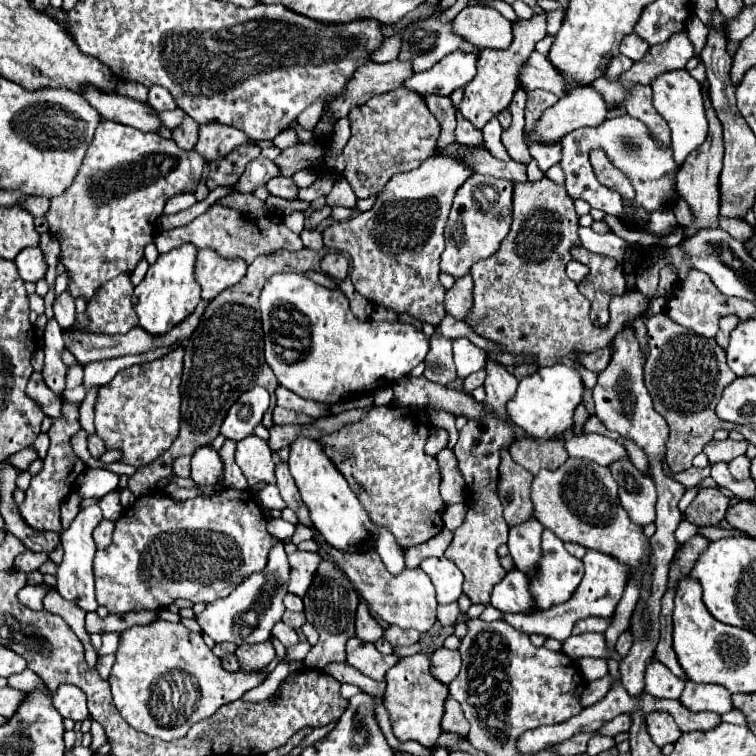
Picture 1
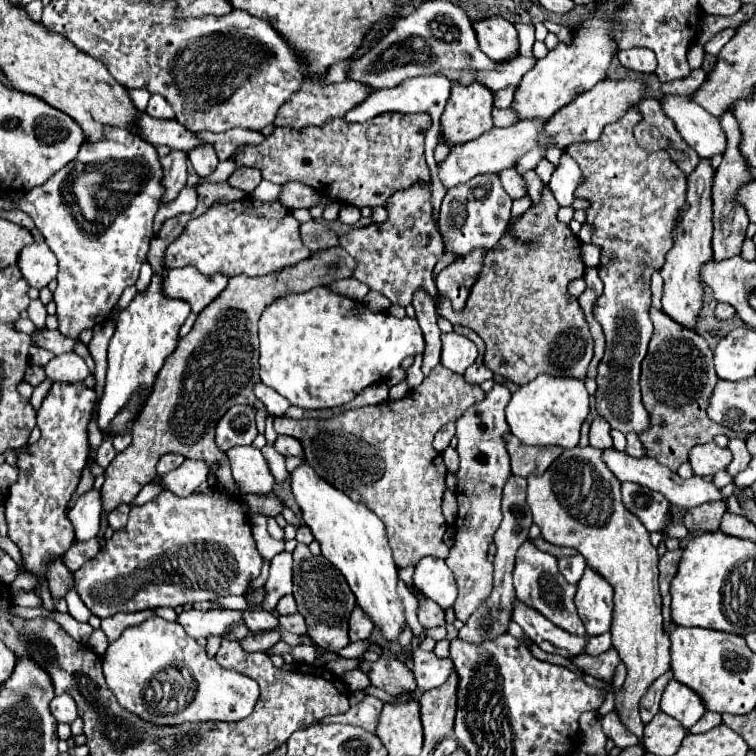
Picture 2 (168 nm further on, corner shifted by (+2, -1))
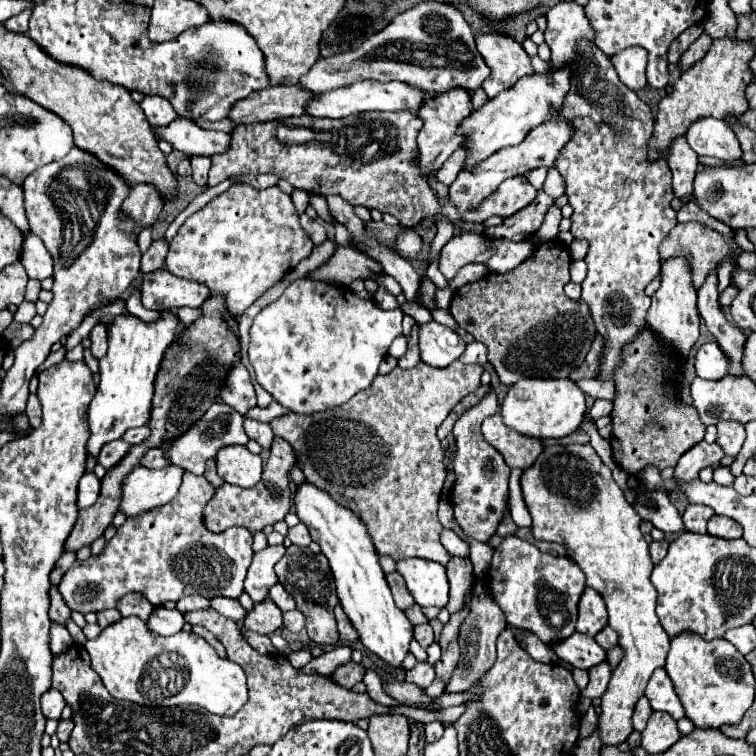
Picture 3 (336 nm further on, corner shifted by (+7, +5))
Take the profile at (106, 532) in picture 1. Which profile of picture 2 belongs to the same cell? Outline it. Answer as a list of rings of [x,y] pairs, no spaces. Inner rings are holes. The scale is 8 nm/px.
[[[94,537],[94,539],[88,539],[88,541],[78,541],[76,545],[72,545],[68,549],[68,553],[64,555],[64,563],[70,571],[76,571],[84,565],[84,561],[92,559],[102,547],[102,539],[100,537]]]

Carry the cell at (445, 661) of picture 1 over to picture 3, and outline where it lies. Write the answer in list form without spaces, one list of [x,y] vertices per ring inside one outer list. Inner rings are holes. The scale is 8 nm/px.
[[[417,663],[417,665],[415,665],[413,669],[409,669],[407,675],[405,675],[405,681],[415,683],[415,685],[419,685],[421,689],[429,687],[433,679],[435,679],[435,669],[433,669],[433,665],[429,665],[429,663]]]

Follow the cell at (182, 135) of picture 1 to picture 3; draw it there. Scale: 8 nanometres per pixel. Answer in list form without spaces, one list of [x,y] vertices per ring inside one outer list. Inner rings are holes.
[[[151,185],[131,187],[131,193],[123,201],[123,215],[127,219],[135,219],[135,235],[139,235],[145,227],[151,227],[161,213],[163,199]]]

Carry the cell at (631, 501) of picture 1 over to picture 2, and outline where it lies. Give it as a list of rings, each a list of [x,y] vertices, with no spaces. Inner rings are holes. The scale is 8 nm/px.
[[[622,483],[622,501],[634,513],[648,531],[662,531],[666,527],[666,517],[670,513],[668,501],[656,491],[642,491],[642,485]]]

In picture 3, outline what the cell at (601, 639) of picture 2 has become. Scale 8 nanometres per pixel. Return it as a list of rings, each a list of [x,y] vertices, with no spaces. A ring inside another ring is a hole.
[[[607,625],[603,631],[599,631],[599,633],[597,633],[595,641],[597,641],[603,649],[611,649],[611,647],[615,647],[615,645],[619,643],[619,635],[617,635],[617,631],[615,631],[615,629],[611,629],[611,627]]]

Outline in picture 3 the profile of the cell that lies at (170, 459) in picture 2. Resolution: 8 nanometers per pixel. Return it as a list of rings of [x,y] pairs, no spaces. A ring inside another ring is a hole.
[[[151,447],[143,457],[141,457],[141,465],[149,467],[149,469],[163,469],[169,465],[169,461],[165,459],[163,451],[159,451],[157,447]]]

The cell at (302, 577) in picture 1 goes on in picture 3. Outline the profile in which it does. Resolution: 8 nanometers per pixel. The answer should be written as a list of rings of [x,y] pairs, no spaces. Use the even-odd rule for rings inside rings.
[[[265,547],[263,551],[253,555],[253,563],[249,567],[247,579],[245,579],[245,591],[253,599],[253,603],[261,603],[269,589],[277,583],[277,575],[273,571],[273,565],[285,555],[285,547]]]

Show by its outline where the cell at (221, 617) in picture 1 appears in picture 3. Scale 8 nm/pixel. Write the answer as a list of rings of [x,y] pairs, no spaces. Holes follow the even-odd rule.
[[[155,607],[149,621],[147,621],[147,629],[153,631],[155,635],[163,635],[163,637],[179,633],[183,625],[185,625],[183,615],[177,609],[169,611],[165,607]]]

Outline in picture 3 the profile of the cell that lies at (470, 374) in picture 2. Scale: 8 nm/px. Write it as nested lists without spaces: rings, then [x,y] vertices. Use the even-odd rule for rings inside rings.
[[[471,341],[471,343],[467,343],[467,349],[459,357],[459,361],[465,365],[471,365],[471,363],[485,365],[487,363],[487,347],[479,341]]]

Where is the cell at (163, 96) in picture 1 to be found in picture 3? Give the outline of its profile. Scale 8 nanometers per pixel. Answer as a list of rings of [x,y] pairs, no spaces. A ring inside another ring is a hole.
[[[145,97],[141,101],[141,107],[151,127],[165,127],[177,117],[171,103],[167,103],[167,99],[161,99],[161,97]]]

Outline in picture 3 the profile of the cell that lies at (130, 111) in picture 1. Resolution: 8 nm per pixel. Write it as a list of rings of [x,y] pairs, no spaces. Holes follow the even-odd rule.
[[[175,119],[167,127],[155,129],[159,139],[165,139],[173,145],[173,149],[189,155],[189,157],[213,157],[227,151],[231,143],[231,135],[223,131],[207,131],[195,125],[191,119]]]

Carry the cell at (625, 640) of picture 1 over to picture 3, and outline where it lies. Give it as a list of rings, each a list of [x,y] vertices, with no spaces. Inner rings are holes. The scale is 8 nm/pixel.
[[[601,663],[597,667],[591,667],[589,669],[589,685],[583,689],[583,695],[589,699],[601,697],[609,685],[609,677],[611,677],[609,663]]]

